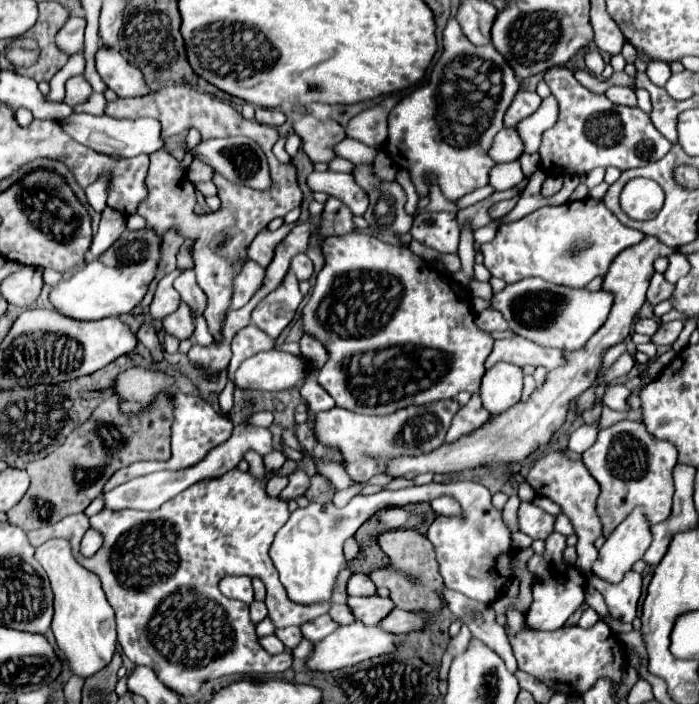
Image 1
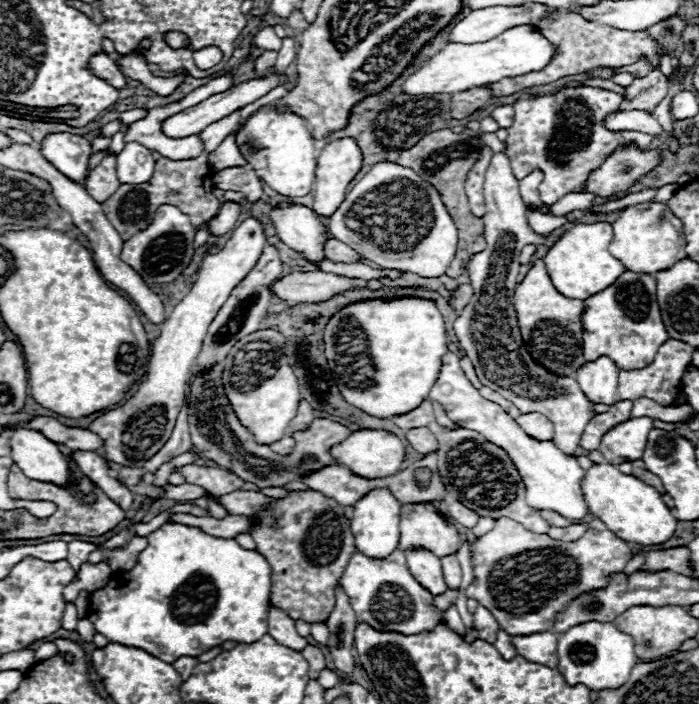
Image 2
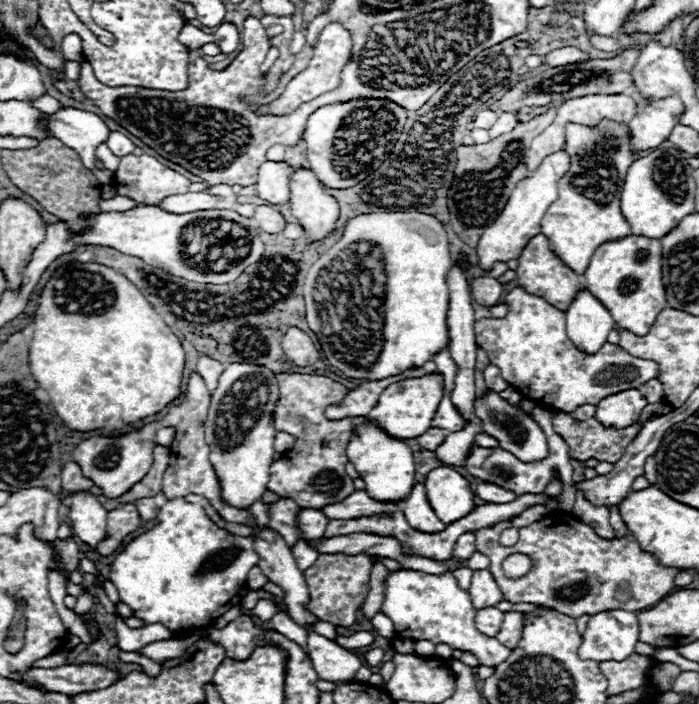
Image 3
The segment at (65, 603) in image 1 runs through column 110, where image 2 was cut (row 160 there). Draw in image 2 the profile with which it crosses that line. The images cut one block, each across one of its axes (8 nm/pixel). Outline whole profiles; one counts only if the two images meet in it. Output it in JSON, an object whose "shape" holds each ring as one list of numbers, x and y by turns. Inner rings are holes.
{"shape":[[618,148,598,170,594,170,588,178,588,192,608,198,616,192,624,192,640,176,660,164,660,152,648,150,640,152,638,148]]}

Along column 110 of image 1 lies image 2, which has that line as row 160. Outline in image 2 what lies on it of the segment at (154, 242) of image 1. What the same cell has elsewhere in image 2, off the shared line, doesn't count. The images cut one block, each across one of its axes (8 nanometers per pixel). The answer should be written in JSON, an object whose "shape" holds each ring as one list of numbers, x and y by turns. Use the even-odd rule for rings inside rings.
{"shape":[[276,104,262,106,256,114,252,114,244,124,240,124,236,132,236,144,246,158,248,166,256,172,260,180,264,180,272,190,282,196,306,196,314,186,316,172,316,148,312,132,304,118,290,112,288,108,280,110]]}

